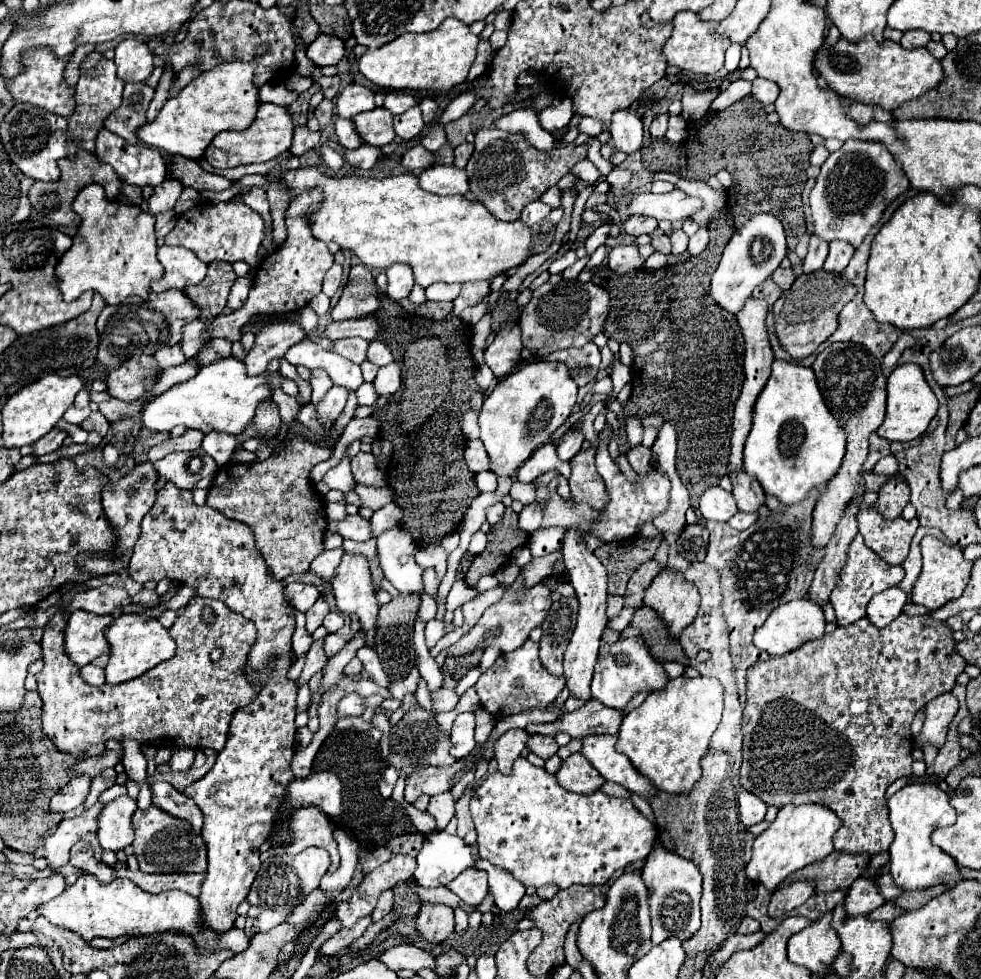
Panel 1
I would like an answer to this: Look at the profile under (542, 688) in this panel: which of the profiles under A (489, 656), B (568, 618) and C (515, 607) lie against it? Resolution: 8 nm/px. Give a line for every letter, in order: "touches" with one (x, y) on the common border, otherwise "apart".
A: touches (492, 663)
B: touches (544, 666)
C: touches (514, 650)

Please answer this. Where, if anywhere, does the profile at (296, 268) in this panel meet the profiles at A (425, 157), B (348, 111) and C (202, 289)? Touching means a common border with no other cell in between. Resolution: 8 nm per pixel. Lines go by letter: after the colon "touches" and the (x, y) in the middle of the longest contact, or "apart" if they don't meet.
A: apart
B: apart
C: touches (218, 315)

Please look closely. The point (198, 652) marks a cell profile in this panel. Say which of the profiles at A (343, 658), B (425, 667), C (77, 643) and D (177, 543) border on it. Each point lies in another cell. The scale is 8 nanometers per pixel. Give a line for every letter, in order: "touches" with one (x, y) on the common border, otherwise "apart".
A: apart
B: apart
C: touches (64, 644)
D: touches (246, 661)

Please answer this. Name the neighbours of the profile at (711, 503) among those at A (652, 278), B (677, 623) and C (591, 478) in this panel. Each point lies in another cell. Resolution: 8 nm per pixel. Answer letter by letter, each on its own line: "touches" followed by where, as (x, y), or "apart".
A: touches (703, 492)
B: apart
C: apart

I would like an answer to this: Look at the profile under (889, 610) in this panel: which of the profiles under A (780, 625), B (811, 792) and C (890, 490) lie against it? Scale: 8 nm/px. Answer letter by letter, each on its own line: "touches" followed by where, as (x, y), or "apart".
A: apart
B: touches (882, 627)
C: apart

